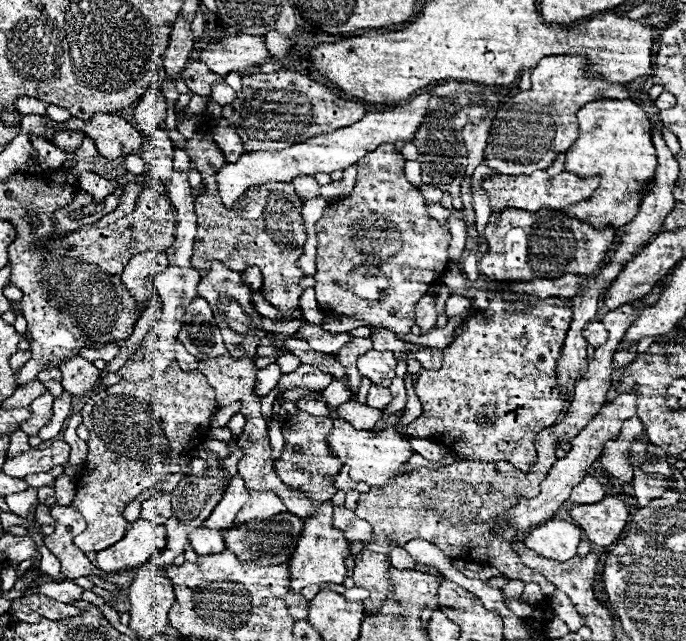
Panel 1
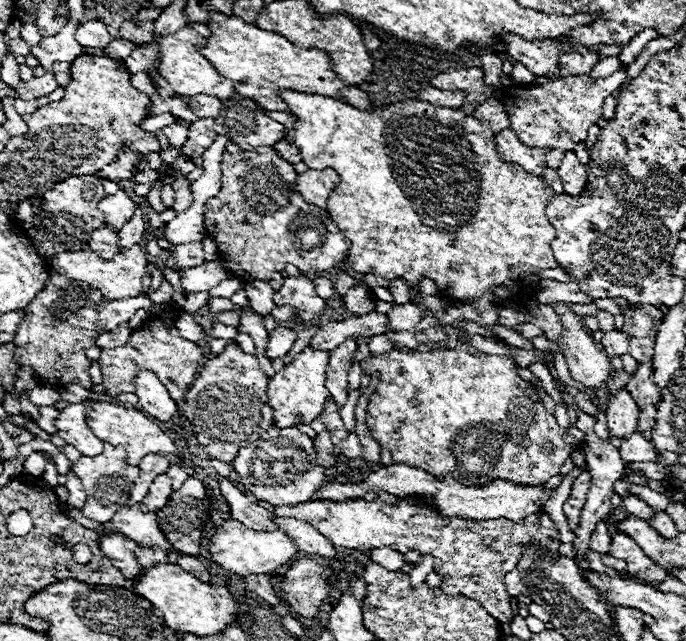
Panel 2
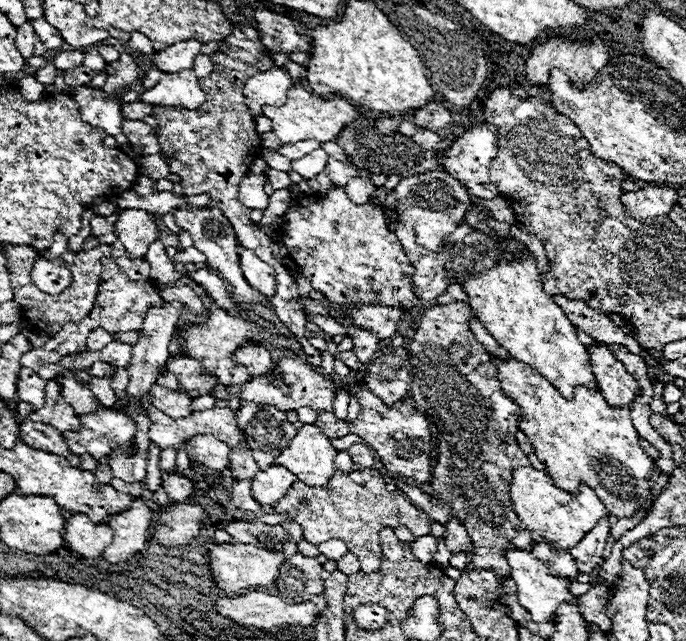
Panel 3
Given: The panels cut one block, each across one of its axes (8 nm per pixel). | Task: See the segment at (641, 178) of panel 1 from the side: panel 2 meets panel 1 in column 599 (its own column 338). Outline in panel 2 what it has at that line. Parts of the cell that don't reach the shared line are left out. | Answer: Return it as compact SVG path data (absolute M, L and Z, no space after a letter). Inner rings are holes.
M284 90L284 92L280 92L280 96L290 106L288 112L292 112L298 118L296 128L286 132L284 138L292 140L300 148L302 162L308 168L312 168L312 170L332 168L340 176L340 184L330 194L326 210L332 216L332 220L336 222L336 226L350 240L348 264L356 272L380 274L386 280L404 278L410 286L418 286L420 278L428 278L436 284L442 298L464 300L464 302L472 304L478 314L482 314L490 306L500 310L500 302L498 302L496 294L492 292L494 286L506 286L508 288L510 294L504 300L504 306L508 306L512 302L514 294L518 294L518 300L522 302L522 300L528 298L528 290L522 290L522 288L526 288L526 276L530 276L530 274L540 276L542 270L558 266L558 262L556 262L556 258L552 256L552 250L550 250L550 244L556 238L556 228L546 218L546 204L554 196L554 190L542 178L536 178L536 176L524 172L520 166L516 166L512 162L502 162L496 154L496 148L494 148L494 132L490 130L490 126L486 122L480 122L474 116L460 114L458 110L452 110L452 108L432 106L430 102L422 102L422 100L402 100L402 102L384 106L384 108L374 108L372 112L362 112L362 110L350 106L350 104L344 104L336 98L320 96L320 94L304 94L304 92L294 92L294 90Z

